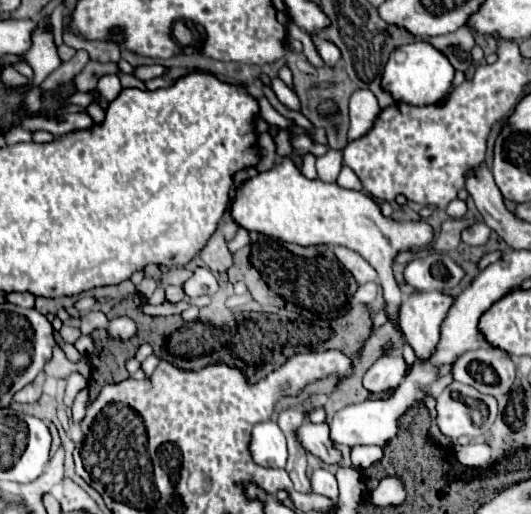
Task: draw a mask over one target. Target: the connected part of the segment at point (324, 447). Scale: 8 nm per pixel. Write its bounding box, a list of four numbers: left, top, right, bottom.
[297,422,343,464]

